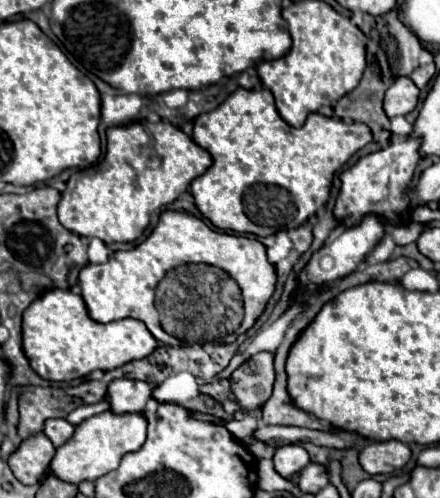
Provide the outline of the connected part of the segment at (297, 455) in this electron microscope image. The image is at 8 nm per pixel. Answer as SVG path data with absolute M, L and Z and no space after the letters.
M287 444L277 448L273 456L273 464L277 474L281 474L283 478L291 478L309 464L309 454L299 444Z

